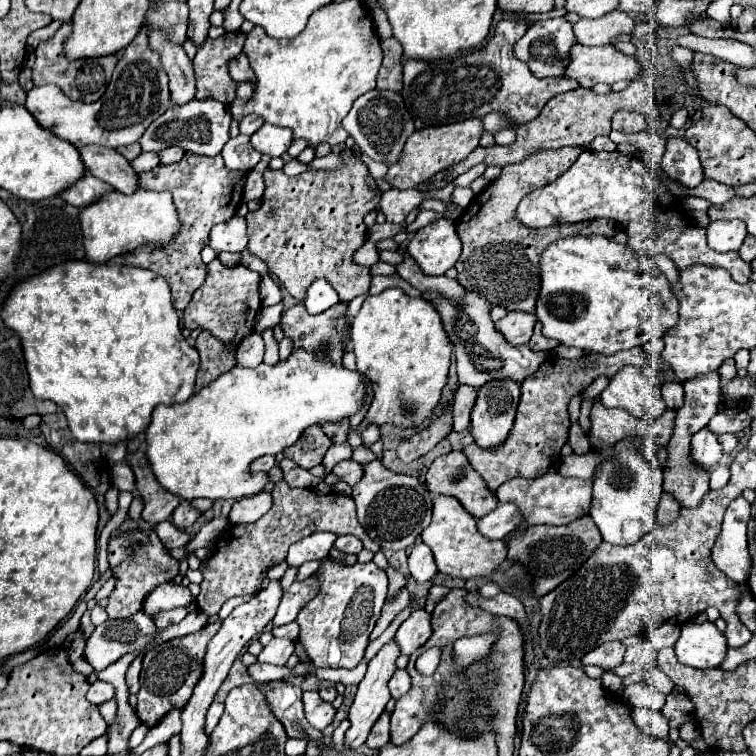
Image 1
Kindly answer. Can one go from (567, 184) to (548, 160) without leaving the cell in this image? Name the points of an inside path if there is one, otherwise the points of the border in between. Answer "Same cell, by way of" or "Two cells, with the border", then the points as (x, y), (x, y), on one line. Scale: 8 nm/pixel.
Two cells, with the border (584, 151), (581, 152), (577, 161), (567, 172), (560, 178), (557, 178), (555, 182), (544, 185), (542, 188), (537, 188), (526, 196)

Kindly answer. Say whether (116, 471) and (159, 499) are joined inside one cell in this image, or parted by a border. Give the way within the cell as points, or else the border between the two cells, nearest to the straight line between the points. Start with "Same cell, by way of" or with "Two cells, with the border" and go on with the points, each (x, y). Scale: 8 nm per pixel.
Two cells, with the border (129, 463), (129, 466), (133, 469), (135, 475), (136, 489)

